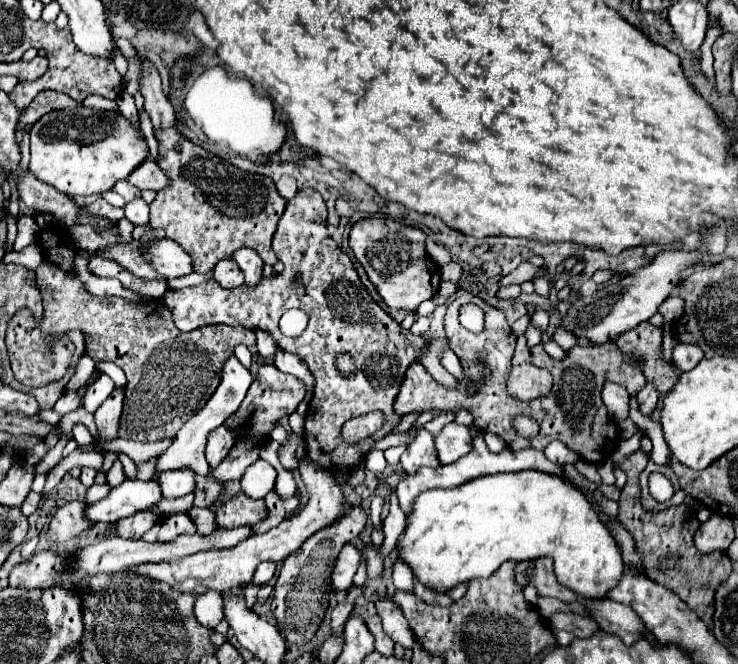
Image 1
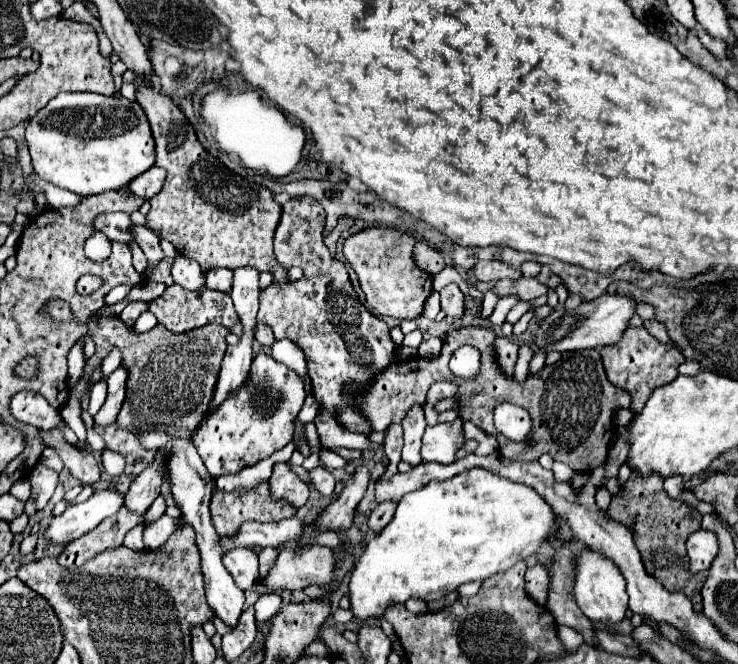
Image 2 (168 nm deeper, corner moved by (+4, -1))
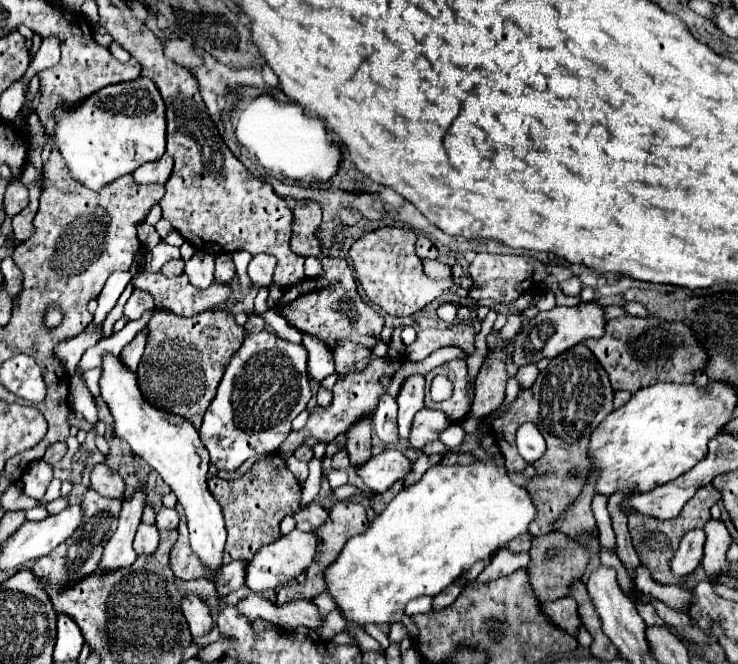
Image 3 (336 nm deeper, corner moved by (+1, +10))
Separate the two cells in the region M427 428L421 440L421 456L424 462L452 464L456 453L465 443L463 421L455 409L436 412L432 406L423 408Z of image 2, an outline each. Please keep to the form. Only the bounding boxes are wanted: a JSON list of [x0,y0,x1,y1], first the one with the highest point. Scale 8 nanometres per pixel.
[[423,406,459,426],[421,418,465,464]]

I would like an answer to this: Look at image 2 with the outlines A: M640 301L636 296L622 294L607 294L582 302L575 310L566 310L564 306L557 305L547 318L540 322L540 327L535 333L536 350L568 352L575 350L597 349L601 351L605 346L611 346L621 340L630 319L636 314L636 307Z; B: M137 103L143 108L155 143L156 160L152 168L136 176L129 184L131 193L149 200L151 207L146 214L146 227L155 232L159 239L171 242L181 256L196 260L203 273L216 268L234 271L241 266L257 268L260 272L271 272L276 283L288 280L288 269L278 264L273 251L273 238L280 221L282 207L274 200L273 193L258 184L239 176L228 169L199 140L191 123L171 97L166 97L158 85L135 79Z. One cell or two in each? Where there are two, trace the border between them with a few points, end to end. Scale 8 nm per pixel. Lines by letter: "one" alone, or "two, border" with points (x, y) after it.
A: one
B: two, border (154, 165), (162, 167), (166, 174), (161, 190), (150, 200)

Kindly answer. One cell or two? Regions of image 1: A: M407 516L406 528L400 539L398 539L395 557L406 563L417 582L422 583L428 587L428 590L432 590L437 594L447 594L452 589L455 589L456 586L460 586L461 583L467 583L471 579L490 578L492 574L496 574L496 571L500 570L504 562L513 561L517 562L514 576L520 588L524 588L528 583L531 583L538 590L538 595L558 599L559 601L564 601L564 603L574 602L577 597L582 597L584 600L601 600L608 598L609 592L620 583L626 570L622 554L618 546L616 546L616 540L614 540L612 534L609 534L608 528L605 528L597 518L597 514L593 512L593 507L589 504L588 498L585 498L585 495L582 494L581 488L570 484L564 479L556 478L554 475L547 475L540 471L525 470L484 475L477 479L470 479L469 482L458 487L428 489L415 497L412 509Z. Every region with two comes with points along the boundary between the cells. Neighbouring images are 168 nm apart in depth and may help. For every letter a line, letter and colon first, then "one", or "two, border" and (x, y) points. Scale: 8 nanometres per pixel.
A: two, border (517, 562), (548, 555), (553, 562), (553, 571), (557, 579), (577, 596)

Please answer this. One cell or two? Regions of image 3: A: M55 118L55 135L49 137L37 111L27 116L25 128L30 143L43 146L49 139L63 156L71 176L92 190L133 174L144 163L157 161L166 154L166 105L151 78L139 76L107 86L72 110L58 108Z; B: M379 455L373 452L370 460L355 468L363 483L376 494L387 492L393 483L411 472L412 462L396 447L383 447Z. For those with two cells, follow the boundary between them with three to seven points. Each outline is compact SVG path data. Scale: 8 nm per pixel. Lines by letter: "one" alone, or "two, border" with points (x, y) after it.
A: one
B: one

